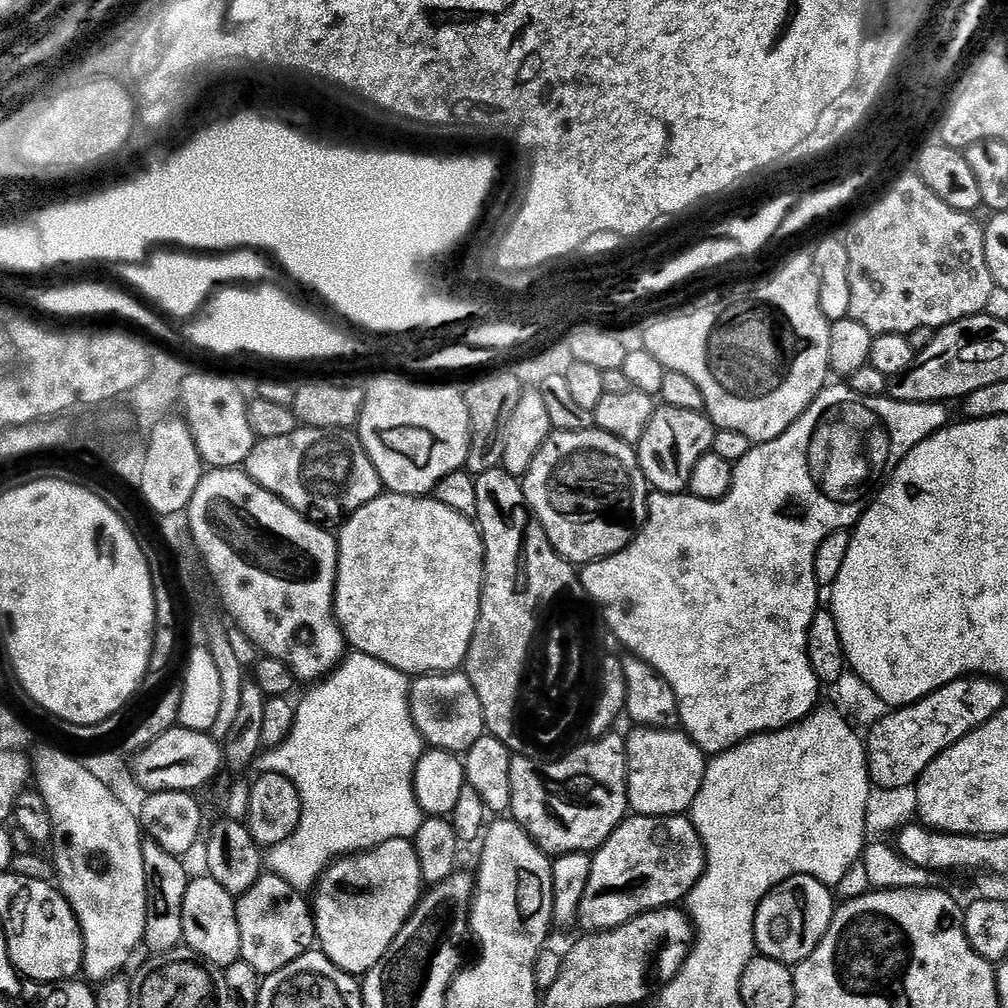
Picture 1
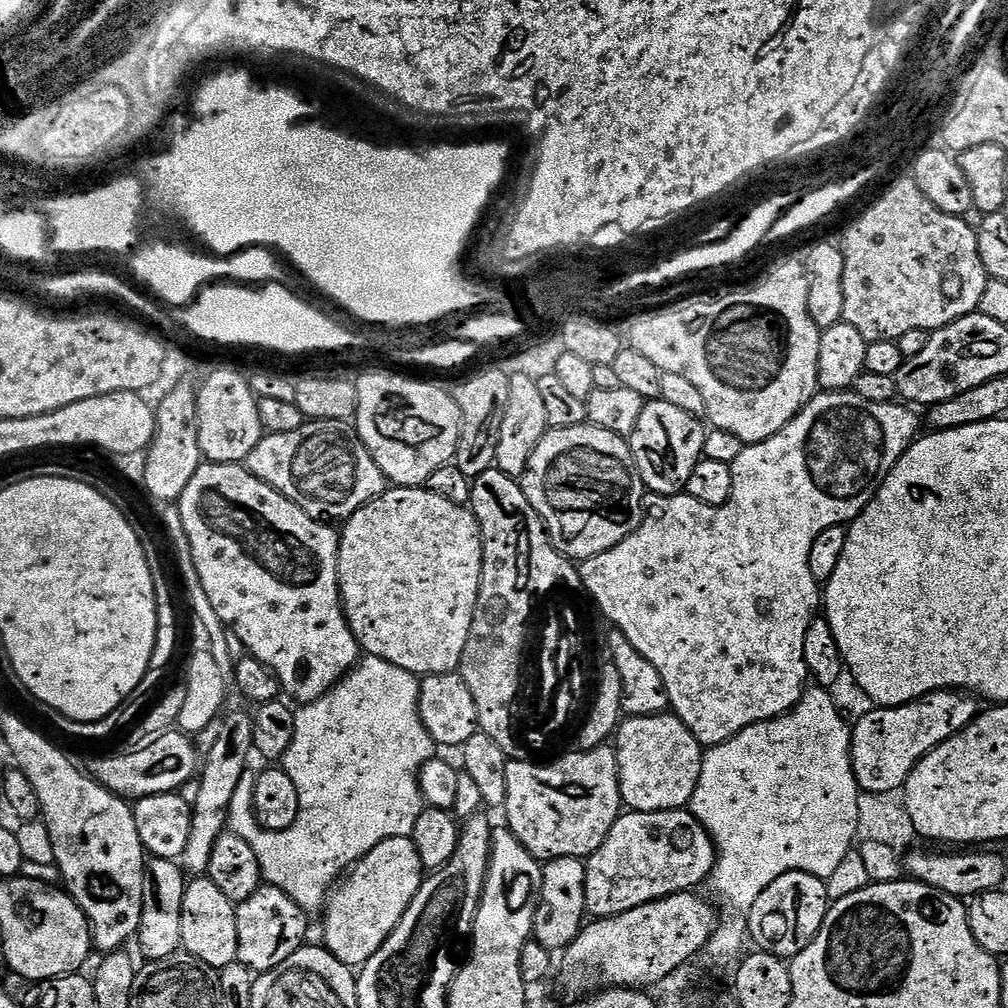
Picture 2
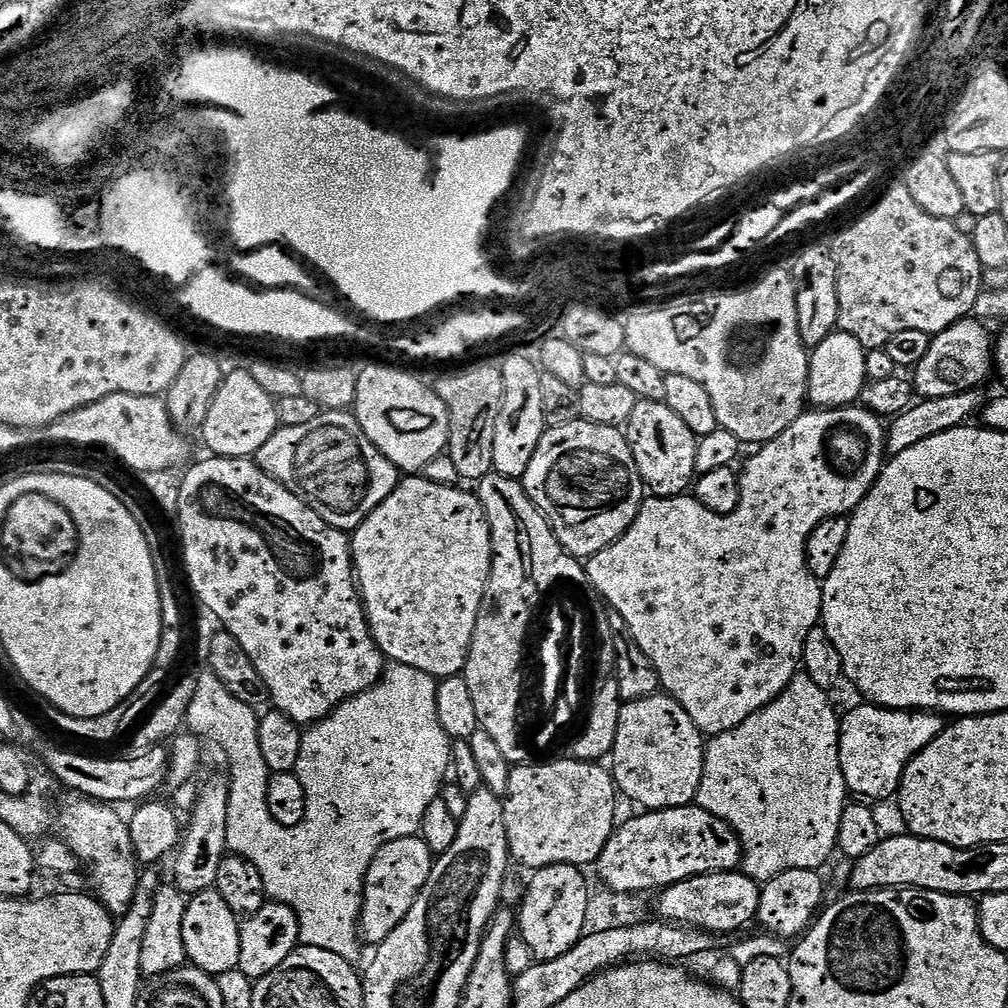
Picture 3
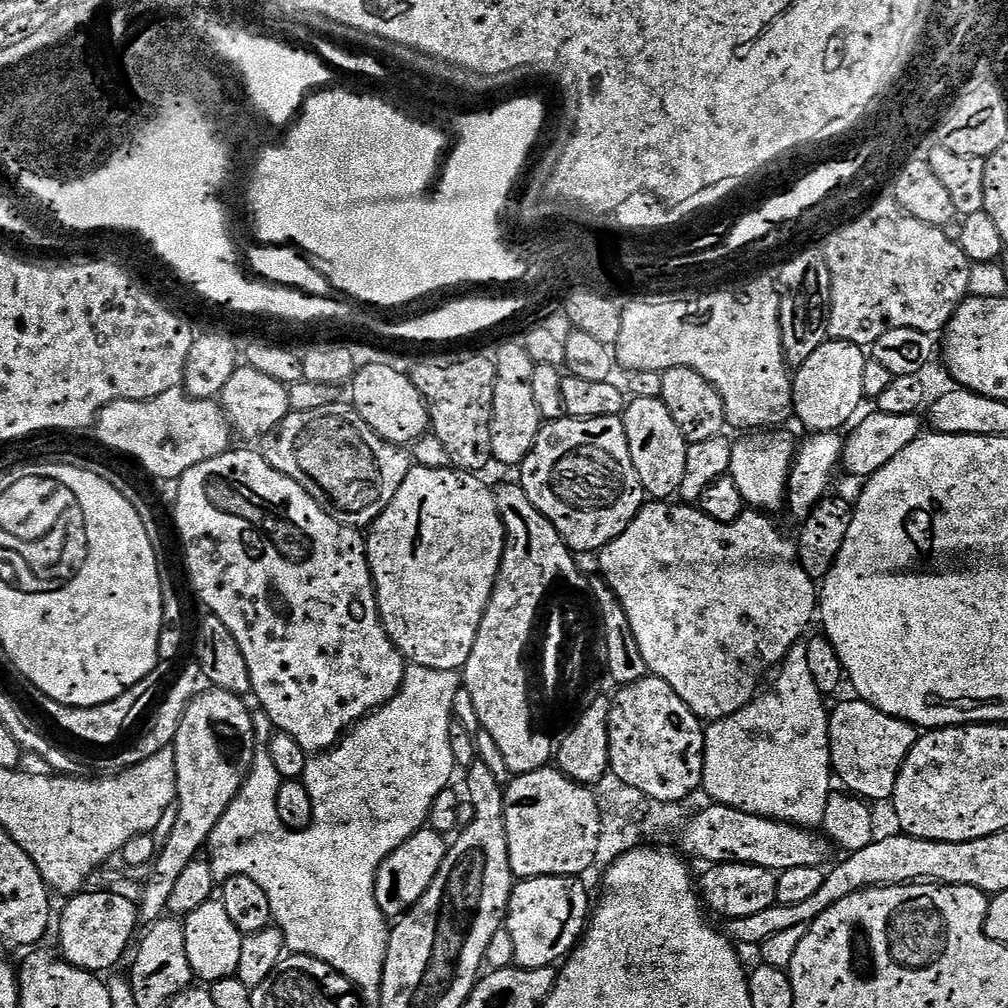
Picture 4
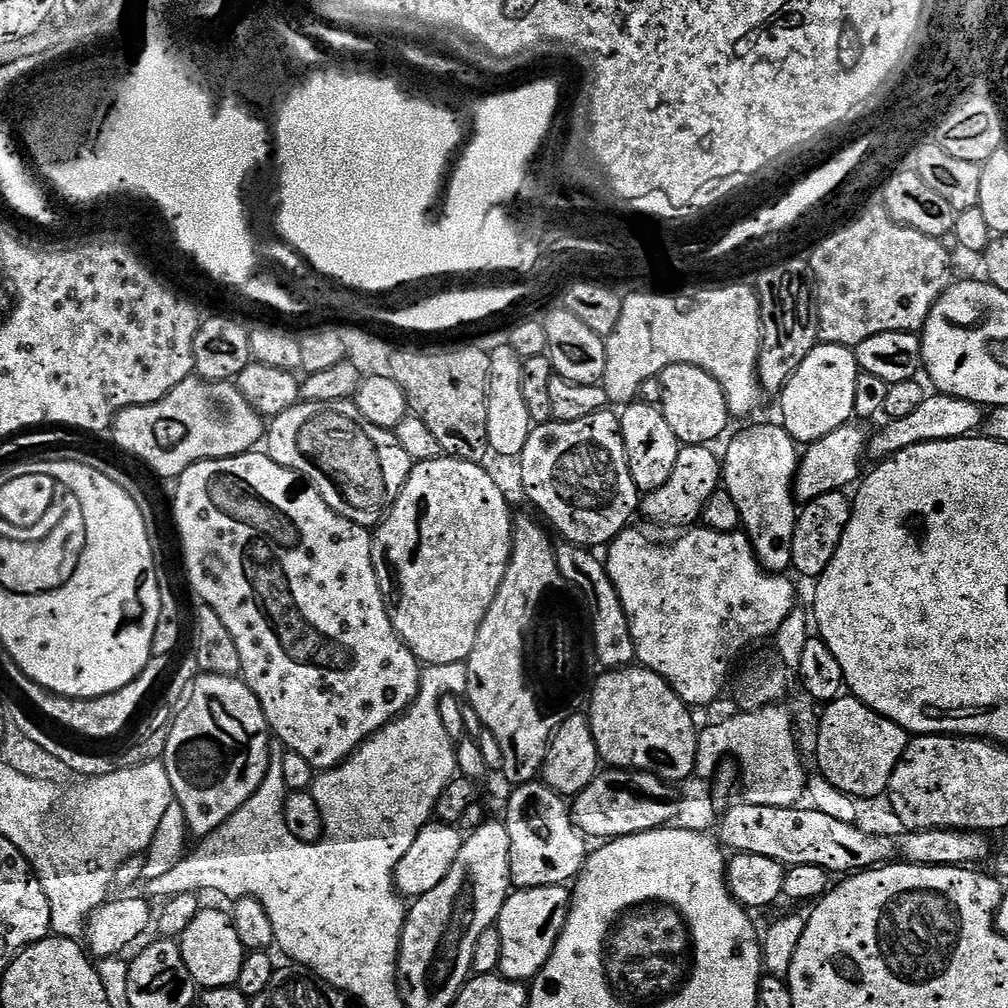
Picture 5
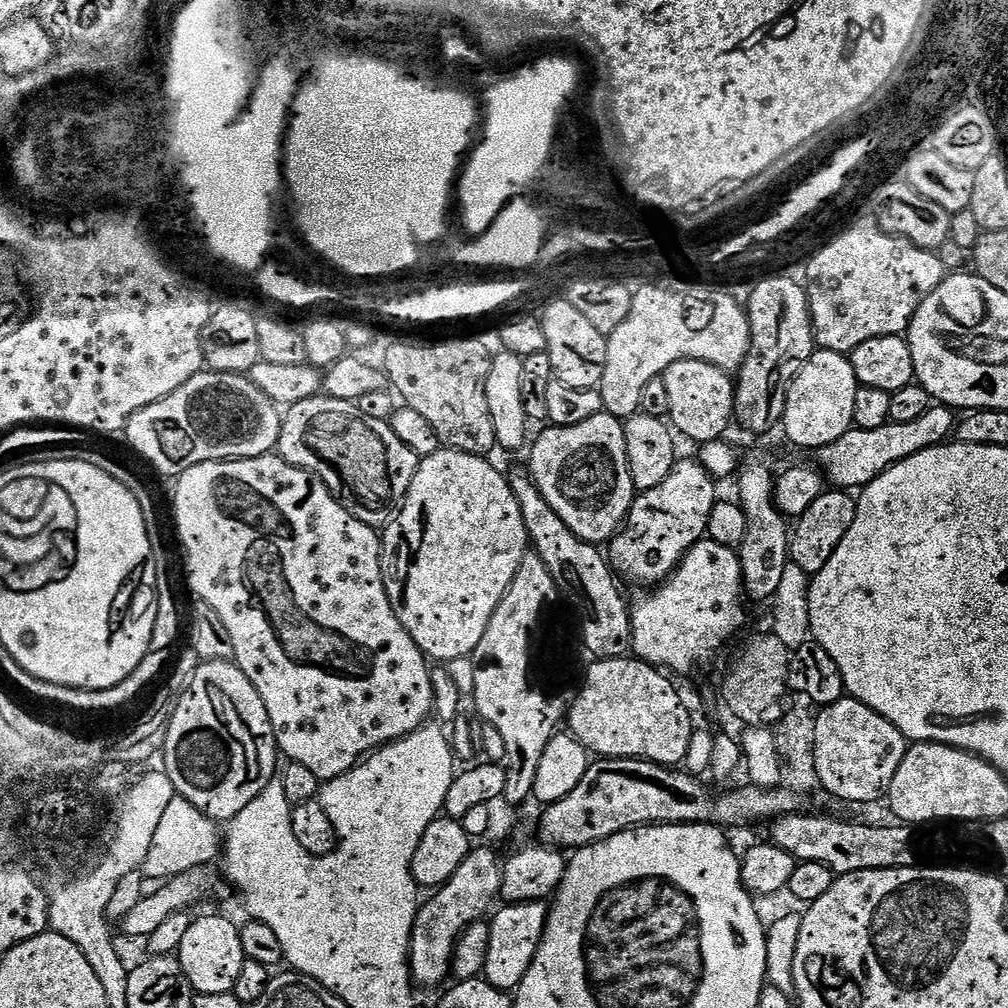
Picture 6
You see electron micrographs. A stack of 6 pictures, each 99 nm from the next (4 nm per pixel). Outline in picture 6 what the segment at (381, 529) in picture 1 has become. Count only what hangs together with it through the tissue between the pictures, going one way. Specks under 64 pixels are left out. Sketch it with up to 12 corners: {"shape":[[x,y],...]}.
{"shape":[[441,446],[383,529],[390,606],[471,656],[525,552],[509,477]]}

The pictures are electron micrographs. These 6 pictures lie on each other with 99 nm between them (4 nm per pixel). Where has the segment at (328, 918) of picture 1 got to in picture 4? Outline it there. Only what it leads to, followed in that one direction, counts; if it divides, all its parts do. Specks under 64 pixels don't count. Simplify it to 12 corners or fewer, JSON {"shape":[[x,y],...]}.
{"shape":[[425,826],[382,862],[374,894],[399,918],[434,882],[449,847]]}

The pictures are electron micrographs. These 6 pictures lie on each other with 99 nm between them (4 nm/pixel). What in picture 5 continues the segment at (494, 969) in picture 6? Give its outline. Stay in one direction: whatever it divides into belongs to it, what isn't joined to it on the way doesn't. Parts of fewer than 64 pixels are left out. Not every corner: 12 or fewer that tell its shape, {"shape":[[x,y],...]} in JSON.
{"shape":[[563,884],[509,894],[499,975],[535,980],[568,921]]}

